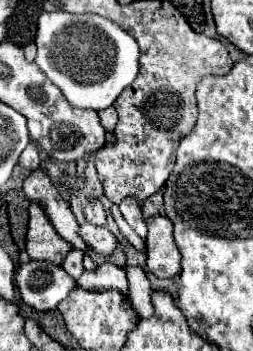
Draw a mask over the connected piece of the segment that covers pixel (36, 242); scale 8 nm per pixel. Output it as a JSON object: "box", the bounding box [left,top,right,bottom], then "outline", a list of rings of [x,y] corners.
{"box":[26,204,72,264],"outline":[[[30,204],[30,222],[26,234],[26,252],[32,260],[48,260],[52,264],[60,264],[66,252],[72,248],[66,240],[62,240],[52,228],[50,220],[38,204]]]}

